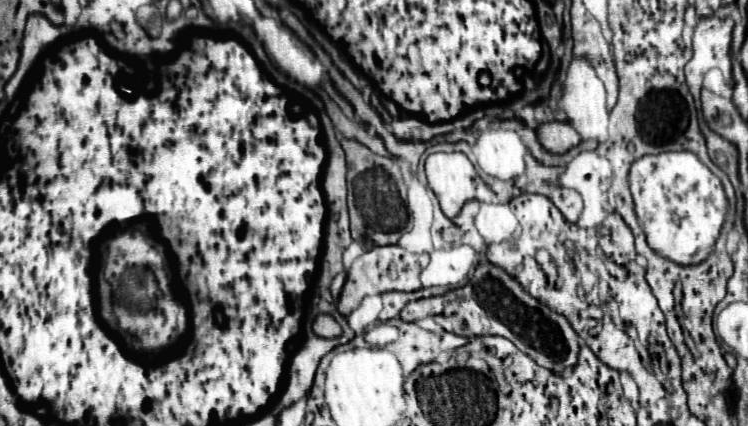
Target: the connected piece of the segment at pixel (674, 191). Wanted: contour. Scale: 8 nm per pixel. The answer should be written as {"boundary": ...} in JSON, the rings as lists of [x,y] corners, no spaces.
{"boundary":[[[663,152],[635,160],[629,186],[651,250],[679,266],[695,266],[709,256],[727,214],[727,198],[721,180],[693,152]]]}

